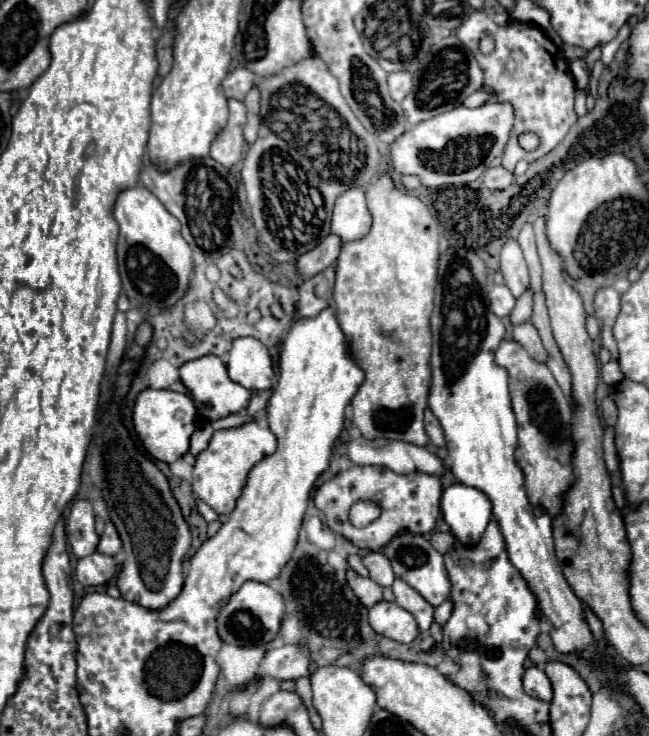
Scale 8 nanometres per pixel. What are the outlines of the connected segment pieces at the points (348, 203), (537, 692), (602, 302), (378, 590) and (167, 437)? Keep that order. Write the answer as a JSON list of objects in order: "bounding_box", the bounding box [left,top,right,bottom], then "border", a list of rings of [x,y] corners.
[{"bounding_box":[332,187,372,241],"border":[[[350,187],[344,191],[334,205],[332,233],[340,235],[342,241],[360,239],[370,229],[372,217],[366,207],[366,197],[362,187]]]},{"bounding_box":[524,667,552,701],"border":[[[530,667],[524,671],[524,691],[530,695],[530,697],[536,697],[536,699],[542,699],[542,701],[552,701],[552,685],[550,685],[550,679],[546,677],[546,673],[540,669],[540,667]]]},{"bounding_box":[594,287,620,359],"border":[[[602,287],[596,291],[594,299],[594,311],[598,321],[602,323],[602,347],[606,347],[612,353],[612,359],[618,359],[618,347],[612,337],[612,325],[616,321],[616,315],[620,311],[620,293],[614,291],[612,287]]]},{"bounding_box":[346,569,382,607],"border":[[[348,569],[346,573],[346,581],[350,585],[350,589],[354,591],[354,595],[366,605],[372,607],[374,603],[378,603],[382,599],[382,587],[378,583],[374,583],[368,577],[360,577],[356,571]]]},{"bounding_box":[132,389,196,463],"border":[[[144,389],[134,399],[134,409],[132,409],[134,431],[140,437],[146,451],[162,463],[174,463],[178,457],[182,457],[188,451],[188,441],[190,435],[194,433],[194,417],[196,417],[194,403],[184,393],[176,393],[170,389],[164,391]]]}]

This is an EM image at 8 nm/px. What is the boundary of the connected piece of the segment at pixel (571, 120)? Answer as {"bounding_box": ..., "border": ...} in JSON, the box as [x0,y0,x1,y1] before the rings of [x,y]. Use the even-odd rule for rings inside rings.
{"bounding_box":[456,11,578,171],"border":[[[474,11],[458,27],[456,37],[470,51],[474,51],[474,57],[484,69],[484,89],[496,93],[498,101],[510,101],[514,105],[516,123],[512,137],[506,145],[506,153],[502,157],[502,167],[514,171],[520,159],[536,161],[538,157],[552,151],[578,119],[574,111],[574,79],[562,51],[542,33],[542,29],[522,21],[510,21],[506,27],[498,27],[484,11]],[[484,35],[490,35],[494,39],[494,49],[488,54],[480,55],[478,41]],[[526,131],[532,131],[540,137],[540,145],[534,151],[524,151],[518,145],[516,137]]]}

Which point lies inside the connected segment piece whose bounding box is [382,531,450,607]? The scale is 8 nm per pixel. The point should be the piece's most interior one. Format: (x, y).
(413, 559)

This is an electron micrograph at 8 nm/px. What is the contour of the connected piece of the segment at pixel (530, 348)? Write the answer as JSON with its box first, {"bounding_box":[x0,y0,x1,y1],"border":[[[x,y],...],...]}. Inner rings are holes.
{"bounding_box":[512,321,546,363],"border":[[[532,321],[514,325],[512,335],[514,335],[514,341],[518,341],[520,345],[524,345],[524,349],[530,353],[530,357],[534,357],[536,361],[542,361],[542,363],[546,361],[546,349],[542,347],[540,335],[538,335],[538,331],[536,331],[536,327],[534,327]]]}

